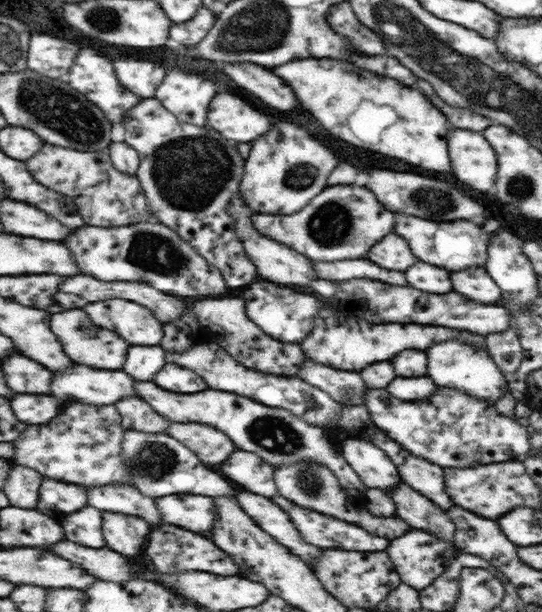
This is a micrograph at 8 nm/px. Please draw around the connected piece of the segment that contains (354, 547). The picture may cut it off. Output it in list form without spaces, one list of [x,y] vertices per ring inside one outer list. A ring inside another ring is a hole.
[[[282,495],[271,497],[278,506],[286,513],[290,515],[290,519],[294,519],[296,523],[296,529],[300,532],[302,540],[309,545],[316,545],[322,548],[324,551],[332,549],[350,549],[350,551],[385,551],[386,547],[390,545],[388,539],[382,539],[378,535],[372,535],[368,533],[366,529],[358,527],[358,525],[352,525],[352,523],[346,523],[346,521],[340,521],[336,517],[326,517],[326,515],[320,515],[316,511],[310,511],[310,509],[304,509],[300,505],[294,505],[292,501],[288,501]]]

